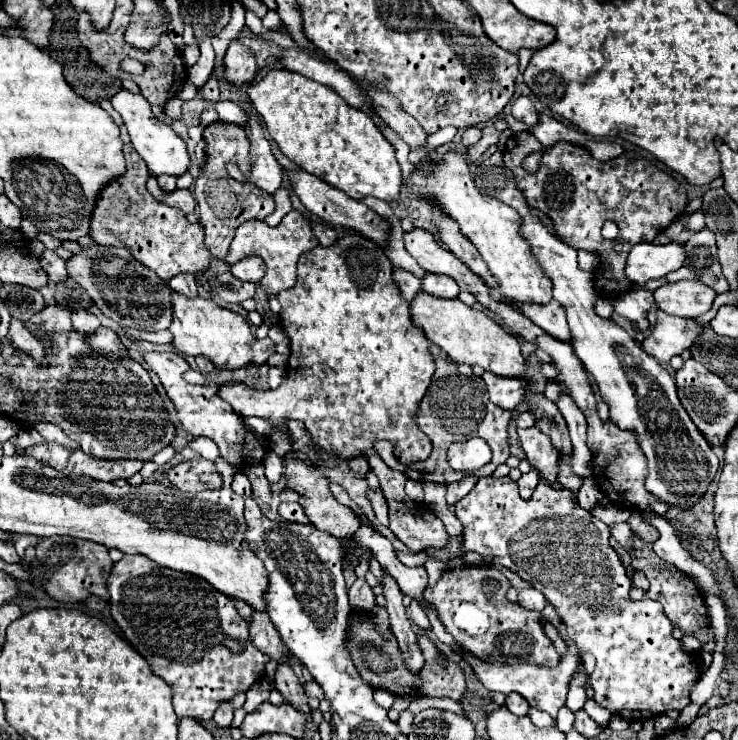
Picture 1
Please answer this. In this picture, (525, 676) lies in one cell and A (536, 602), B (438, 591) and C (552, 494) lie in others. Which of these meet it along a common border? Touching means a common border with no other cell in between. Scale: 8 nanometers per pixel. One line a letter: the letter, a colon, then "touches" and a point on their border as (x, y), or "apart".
A: apart
B: touches (508, 663)
C: touches (569, 681)

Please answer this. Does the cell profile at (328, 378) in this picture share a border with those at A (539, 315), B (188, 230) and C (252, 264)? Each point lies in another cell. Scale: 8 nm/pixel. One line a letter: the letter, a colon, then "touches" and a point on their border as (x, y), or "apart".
A: apart
B: apart
C: apart

